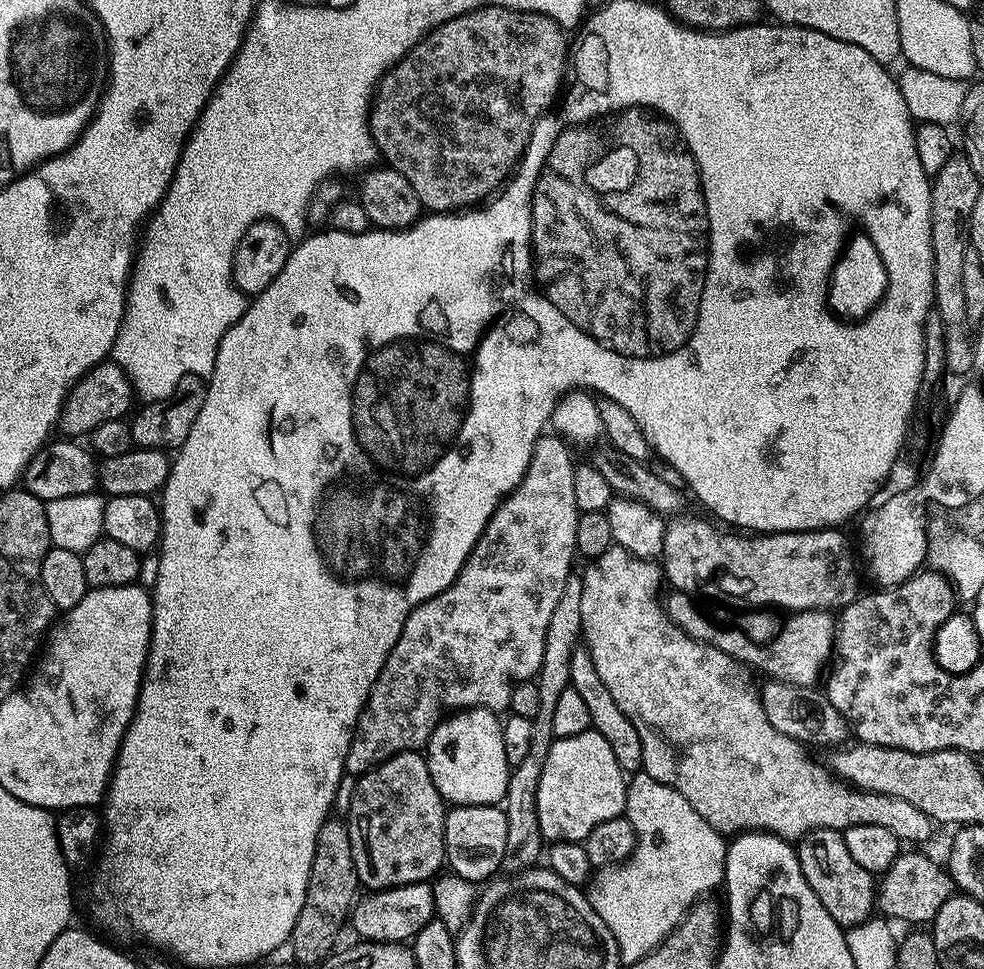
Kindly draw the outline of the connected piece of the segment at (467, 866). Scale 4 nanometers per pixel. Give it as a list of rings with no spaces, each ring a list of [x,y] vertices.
[[[458,804],[445,811],[444,855],[446,864],[455,875],[461,876],[464,880],[484,882],[495,877],[505,863],[506,840],[507,814],[503,807],[495,804],[486,806]]]

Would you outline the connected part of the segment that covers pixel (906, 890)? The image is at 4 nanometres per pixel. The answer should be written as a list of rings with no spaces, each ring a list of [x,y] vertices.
[[[904,850],[878,880],[876,908],[889,921],[909,920],[912,926],[927,925],[942,910],[942,902],[954,894],[952,873],[943,863],[935,864],[924,850]]]

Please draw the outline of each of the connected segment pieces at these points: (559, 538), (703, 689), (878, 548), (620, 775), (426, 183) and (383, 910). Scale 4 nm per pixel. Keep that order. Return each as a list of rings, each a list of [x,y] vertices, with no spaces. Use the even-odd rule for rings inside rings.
[[[542,434],[536,440],[536,445],[530,458],[530,466],[522,478],[522,482],[513,492],[505,498],[498,507],[496,513],[490,518],[486,530],[478,538],[474,550],[466,558],[464,569],[454,578],[454,582],[442,594],[434,594],[426,602],[422,602],[408,615],[402,626],[402,634],[398,634],[398,642],[394,642],[394,650],[386,658],[374,686],[370,690],[368,700],[364,703],[362,714],[358,718],[355,728],[352,729],[352,741],[344,755],[344,770],[347,775],[361,777],[365,772],[384,760],[389,760],[399,752],[415,752],[423,749],[428,739],[434,734],[440,721],[446,714],[459,712],[465,708],[489,708],[497,714],[510,709],[510,694],[514,694],[514,686],[518,686],[524,680],[531,680],[537,675],[542,666],[542,650],[546,646],[546,626],[550,626],[550,618],[554,615],[554,606],[558,606],[558,598],[562,598],[562,590],[566,586],[569,576],[573,575],[572,559],[577,559],[576,543],[574,534],[578,531],[578,518],[580,508],[574,502],[574,470],[576,464],[572,460],[573,449],[567,440],[555,434]]]
[[[613,547],[606,550],[594,561],[587,565],[588,569],[582,572],[584,589],[582,590],[582,640],[588,649],[590,658],[594,658],[594,668],[598,670],[598,676],[606,685],[606,690],[618,702],[622,709],[622,714],[634,722],[634,730],[638,730],[638,738],[642,738],[642,758],[644,759],[643,771],[650,778],[678,790],[714,830],[721,834],[739,834],[741,832],[772,832],[776,836],[789,842],[799,841],[810,830],[819,828],[834,828],[843,830],[850,826],[886,826],[890,834],[894,834],[901,842],[910,843],[912,846],[920,846],[923,840],[928,840],[932,836],[934,821],[925,812],[918,810],[911,802],[906,802],[906,798],[894,798],[886,794],[874,794],[873,792],[862,792],[859,788],[845,784],[843,780],[837,778],[827,767],[824,768],[816,760],[808,757],[809,749],[801,744],[799,740],[790,738],[786,734],[778,734],[774,726],[770,726],[770,718],[766,718],[766,710],[762,710],[760,693],[755,687],[751,688],[742,677],[739,676],[738,665],[735,660],[731,660],[722,650],[718,650],[709,644],[698,642],[694,638],[686,635],[678,625],[669,618],[665,605],[662,603],[662,592],[660,596],[660,584],[662,585],[662,568],[659,563],[643,560],[626,550]]]
[[[912,486],[894,493],[880,504],[878,502],[863,515],[860,558],[865,575],[878,582],[877,585],[895,587],[925,565],[928,553],[927,500],[919,486]]]
[[[589,730],[573,736],[561,736],[553,739],[547,748],[549,753],[537,788],[538,826],[545,841],[582,842],[594,826],[625,815],[626,773],[618,766],[602,734]]]
[[[476,8],[473,12],[467,12],[458,18],[450,18],[446,22],[442,22],[437,28],[425,34],[397,62],[395,68],[391,68],[380,79],[374,89],[372,107],[368,110],[368,125],[376,143],[376,151],[382,157],[385,165],[398,169],[406,178],[406,182],[410,182],[410,186],[414,186],[414,194],[418,194],[421,205],[429,213],[455,212],[479,205],[481,202],[487,201],[511,177],[521,156],[524,155],[524,147],[528,145],[536,119],[543,116],[557,103],[558,97],[565,87],[566,73],[570,68],[570,44],[568,48],[568,40],[564,36],[567,36],[565,29],[560,28],[548,16],[537,12],[519,12],[509,8]]]
[[[403,884],[397,888],[382,888],[361,895],[353,904],[350,913],[350,928],[357,932],[364,942],[398,944],[411,941],[436,916],[432,884]]]

